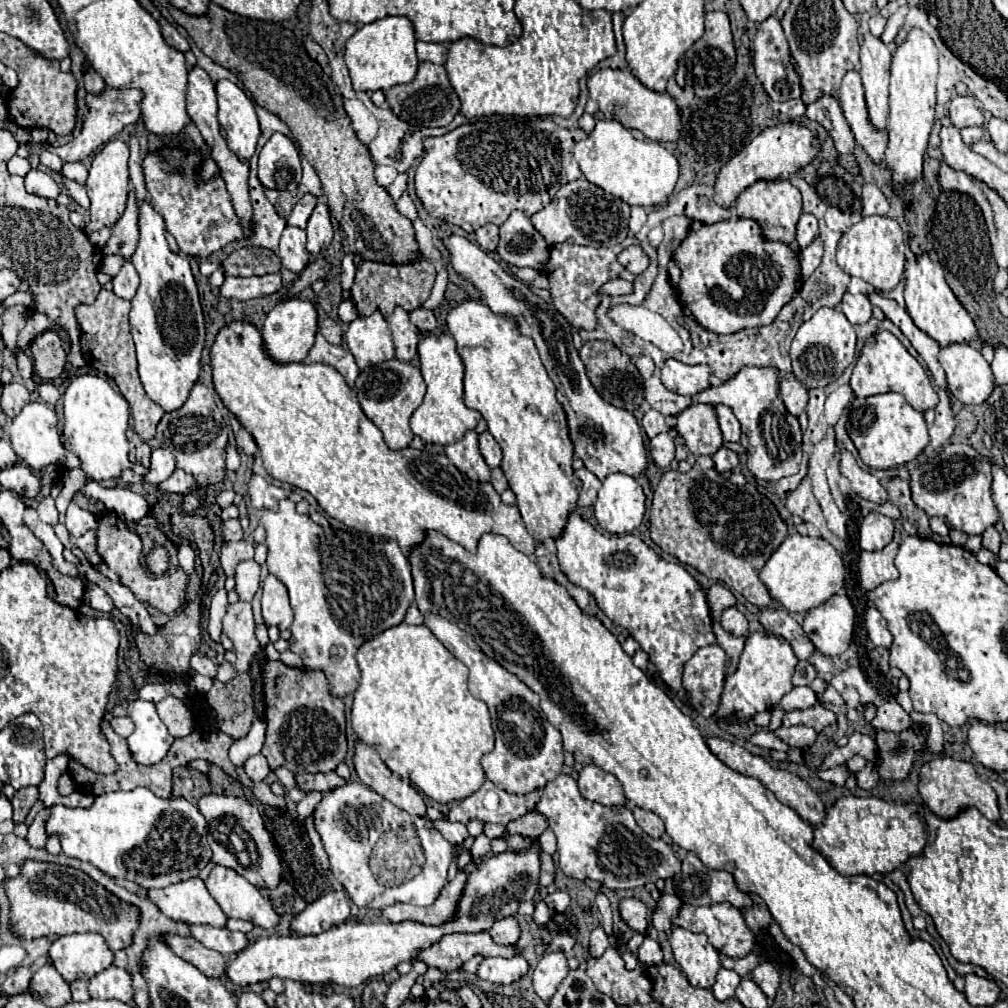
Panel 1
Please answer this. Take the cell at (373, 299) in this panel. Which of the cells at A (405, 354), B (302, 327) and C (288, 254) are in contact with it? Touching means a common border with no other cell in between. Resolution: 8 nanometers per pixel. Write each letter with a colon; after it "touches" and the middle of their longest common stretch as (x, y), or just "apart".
A: touches (400, 307)
B: apart
C: apart

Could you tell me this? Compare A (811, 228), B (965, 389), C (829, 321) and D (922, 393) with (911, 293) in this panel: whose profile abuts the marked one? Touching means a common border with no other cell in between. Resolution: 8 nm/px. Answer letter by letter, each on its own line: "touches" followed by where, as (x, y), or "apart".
A: apart
B: touches (958, 342)
C: apart
D: apart

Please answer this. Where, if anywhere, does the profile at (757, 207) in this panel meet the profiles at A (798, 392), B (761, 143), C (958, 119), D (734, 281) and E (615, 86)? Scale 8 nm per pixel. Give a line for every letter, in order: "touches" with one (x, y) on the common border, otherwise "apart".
A: apart
B: touches (753, 183)
C: apart
D: touches (762, 229)
E: apart

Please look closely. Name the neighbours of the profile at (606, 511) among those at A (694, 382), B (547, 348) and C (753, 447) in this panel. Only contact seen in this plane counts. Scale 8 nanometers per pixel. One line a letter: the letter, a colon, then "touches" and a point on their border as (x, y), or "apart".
A: apart
B: touches (620, 472)
C: apart

